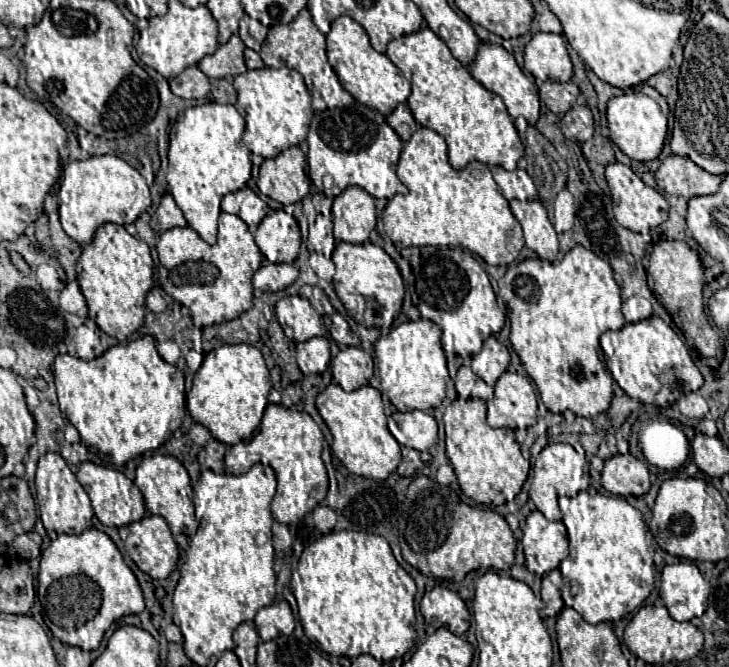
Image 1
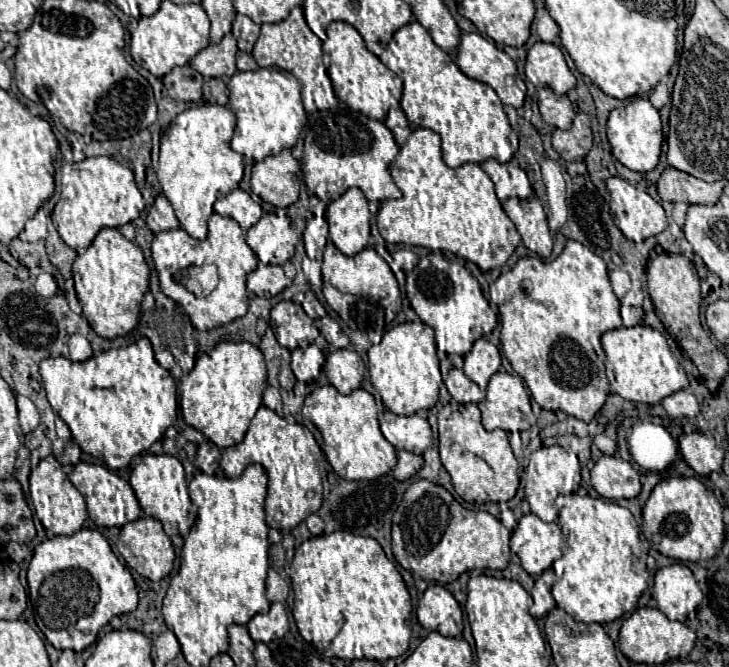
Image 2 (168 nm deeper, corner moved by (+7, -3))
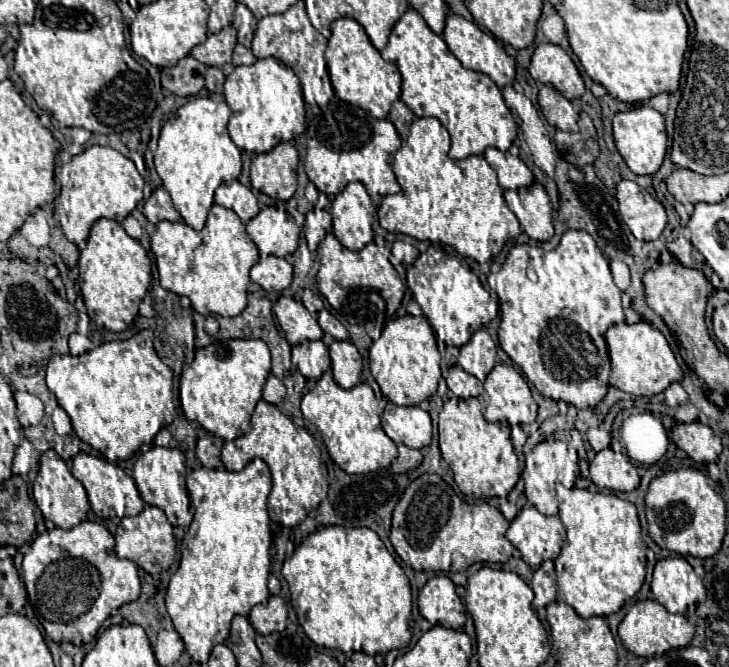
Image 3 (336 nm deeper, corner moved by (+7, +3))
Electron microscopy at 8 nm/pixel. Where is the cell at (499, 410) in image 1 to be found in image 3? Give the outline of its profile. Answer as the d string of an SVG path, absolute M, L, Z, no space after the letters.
M497 364L485 380L485 420L529 424L537 418L537 404L523 376L507 364Z

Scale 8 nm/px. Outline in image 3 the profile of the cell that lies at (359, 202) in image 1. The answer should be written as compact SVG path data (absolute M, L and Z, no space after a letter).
M349 182L347 188L335 196L331 206L333 232L347 250L361 250L373 240L373 218L377 208L373 206L365 186L361 182Z

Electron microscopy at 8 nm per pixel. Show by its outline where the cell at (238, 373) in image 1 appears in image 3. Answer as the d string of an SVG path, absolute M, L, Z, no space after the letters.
M263 340L213 342L195 352L195 360L181 374L181 406L187 420L199 422L207 432L235 440L251 430L251 414L261 398L263 384L271 372L269 348Z

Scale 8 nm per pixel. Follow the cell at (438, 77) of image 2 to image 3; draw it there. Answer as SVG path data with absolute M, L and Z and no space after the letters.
M407 10L393 26L387 46L381 50L387 62L395 62L403 84L401 100L415 116L437 118L451 134L449 156L461 160L473 154L483 154L487 148L507 152L517 138L517 124L503 102L497 84L481 72L467 70L449 52L445 40L437 36L421 18L419 12Z

